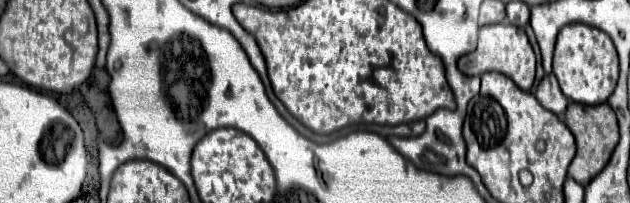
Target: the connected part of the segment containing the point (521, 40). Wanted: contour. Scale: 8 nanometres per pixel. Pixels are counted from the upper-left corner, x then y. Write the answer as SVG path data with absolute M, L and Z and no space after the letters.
M500 22L500 24L490 24L480 28L480 38L478 38L478 48L466 56L460 58L458 68L466 76L480 76L484 72L496 70L506 74L516 82L518 88L530 90L534 84L534 70L536 70L536 56L534 50L528 42L528 36L522 28L510 24L510 22Z

